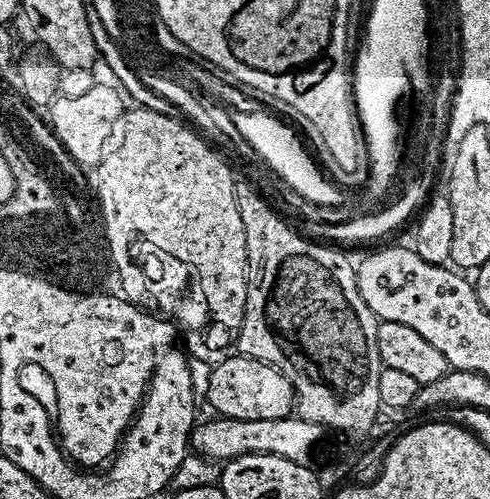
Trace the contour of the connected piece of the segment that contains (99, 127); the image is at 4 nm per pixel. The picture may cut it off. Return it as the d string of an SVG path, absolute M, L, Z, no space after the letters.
M98 84L91 88L91 92L84 93L83 96L73 98L63 98L57 96L53 98L48 107L47 121L53 127L54 134L65 146L65 151L69 153L74 162L85 168L96 167L106 153L107 145L105 141L109 137L112 139L113 125L120 123L123 118L121 110L121 98L123 94L116 85L104 86Z

